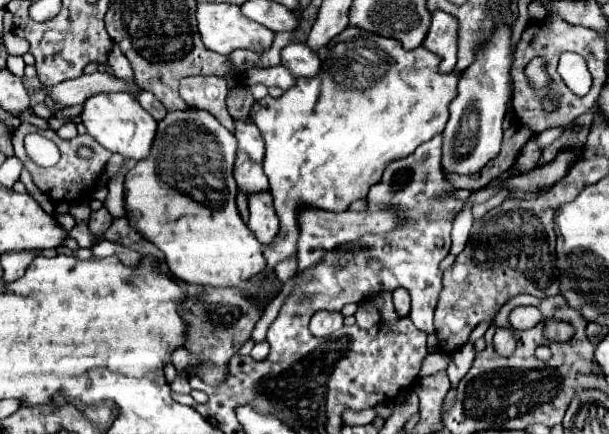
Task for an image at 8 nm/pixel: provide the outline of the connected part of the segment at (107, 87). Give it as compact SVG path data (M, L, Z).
M95 72L95 74L77 76L53 88L47 88L47 94L51 96L51 100L61 102L65 106L83 104L85 98L91 98L93 94L99 94L99 92L129 92L129 84L105 72Z

